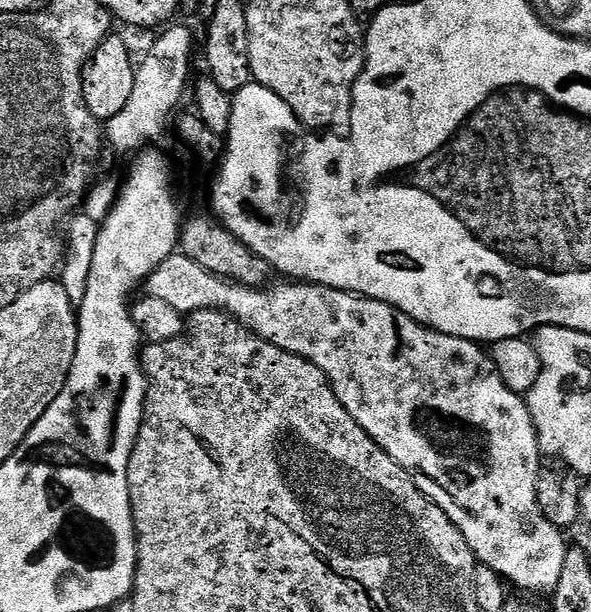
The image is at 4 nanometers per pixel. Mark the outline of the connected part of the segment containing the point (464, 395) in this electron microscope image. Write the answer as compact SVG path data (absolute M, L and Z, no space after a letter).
M175 254L167 258L158 267L157 271L144 282L144 292L145 295L172 305L183 314L204 312L206 310L227 312L229 316L241 322L249 332L254 332L260 338L272 342L272 346L280 346L280 350L288 350L292 354L296 354L300 358L315 364L328 378L328 382L332 386L336 398L340 398L344 410L348 410L348 414L352 414L354 421L413 478L418 489L432 503L440 506L440 510L444 510L444 514L454 523L456 530L460 530L460 534L464 534L468 546L474 552L474 559L479 565L497 572L503 580L509 582L513 587L515 584L516 587L523 588L526 591L523 593L526 594L546 591L546 593L549 593L557 588L560 582L560 574L564 570L564 558L568 551L568 543L566 544L565 538L562 537L565 536L563 529L552 526L552 522L548 522L548 518L544 518L536 498L540 471L540 465L538 465L538 460L540 461L538 431L534 429L534 423L530 417L530 408L526 405L525 399L505 385L500 370L494 365L491 353L481 343L449 336L443 332L437 332L435 328L426 328L423 324L417 324L412 317L404 314L399 308L393 308L391 304L385 304L379 300L370 300L366 296L356 296L352 292L336 290L319 284L305 282L282 283L286 284L278 284L275 288L273 286L267 288L240 286L230 280L220 278L216 274L208 274L208 270L204 270L204 266L196 266L196 262L192 262L192 258L188 258L185 254Z

